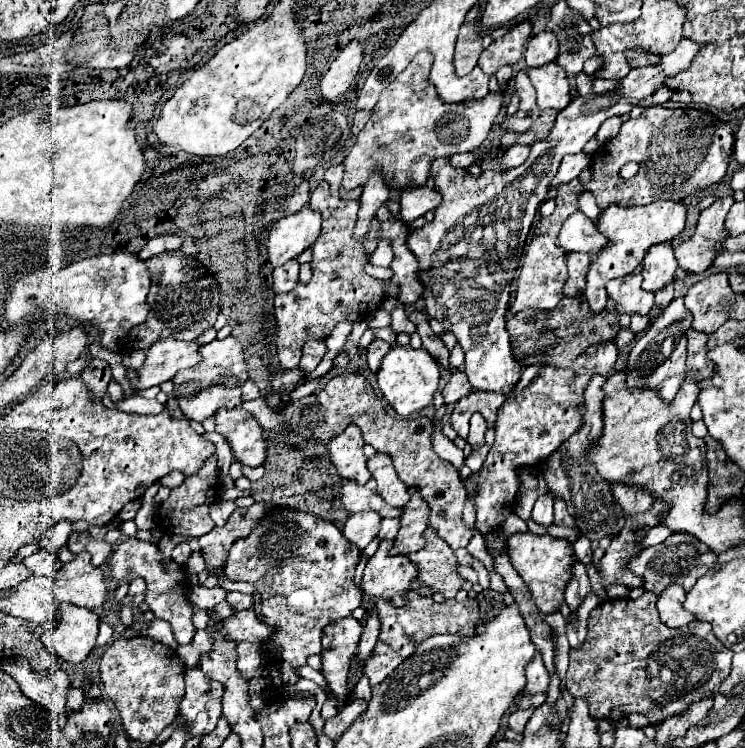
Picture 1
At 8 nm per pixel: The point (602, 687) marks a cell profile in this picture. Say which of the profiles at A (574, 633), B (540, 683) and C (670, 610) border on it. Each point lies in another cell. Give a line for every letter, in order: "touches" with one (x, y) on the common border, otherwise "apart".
A: touches (587, 628)
B: apart
C: touches (665, 623)

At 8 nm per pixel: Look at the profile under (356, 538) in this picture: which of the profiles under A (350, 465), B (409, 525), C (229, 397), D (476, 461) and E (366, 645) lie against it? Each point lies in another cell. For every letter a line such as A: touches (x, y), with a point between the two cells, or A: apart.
A: apart
B: apart
C: apart
D: apart
E: apart

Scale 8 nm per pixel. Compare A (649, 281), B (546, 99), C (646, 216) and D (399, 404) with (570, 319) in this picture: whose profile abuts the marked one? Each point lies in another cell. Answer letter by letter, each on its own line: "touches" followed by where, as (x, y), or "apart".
A: apart
B: apart
C: touches (590, 307)
D: apart

